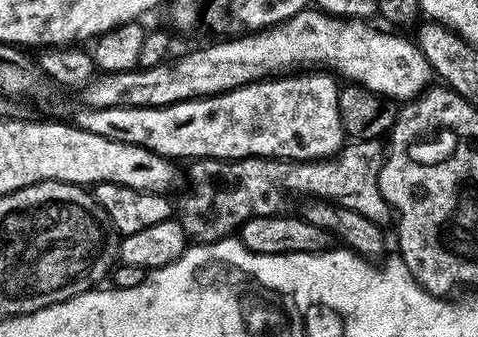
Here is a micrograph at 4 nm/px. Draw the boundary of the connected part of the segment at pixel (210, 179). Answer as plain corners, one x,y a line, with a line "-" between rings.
358,139
355,141
345,142
341,147
340,152
337,155
332,156
331,159
309,159
307,161
289,161
286,159
198,159
191,164
192,167
188,171
188,179
192,182
192,188
188,191
188,196
184,199
184,204
179,204
178,207
178,220
183,225
187,234
191,236
193,240
200,243
217,243
219,239
229,238
242,224
246,221
250,221
254,217
266,217
273,214
273,207
266,205
267,201
271,199
274,193
288,193
290,191
308,191
309,196
319,197
321,199
328,199
331,203
337,203
342,205
346,209
354,209
354,213
362,213
362,217
367,217
369,221
374,221
379,227
387,228
389,224
393,222
394,212
391,205
386,201
386,197
382,197
382,189
378,185
378,177
380,176
380,170
384,164
386,158
386,147
379,139

